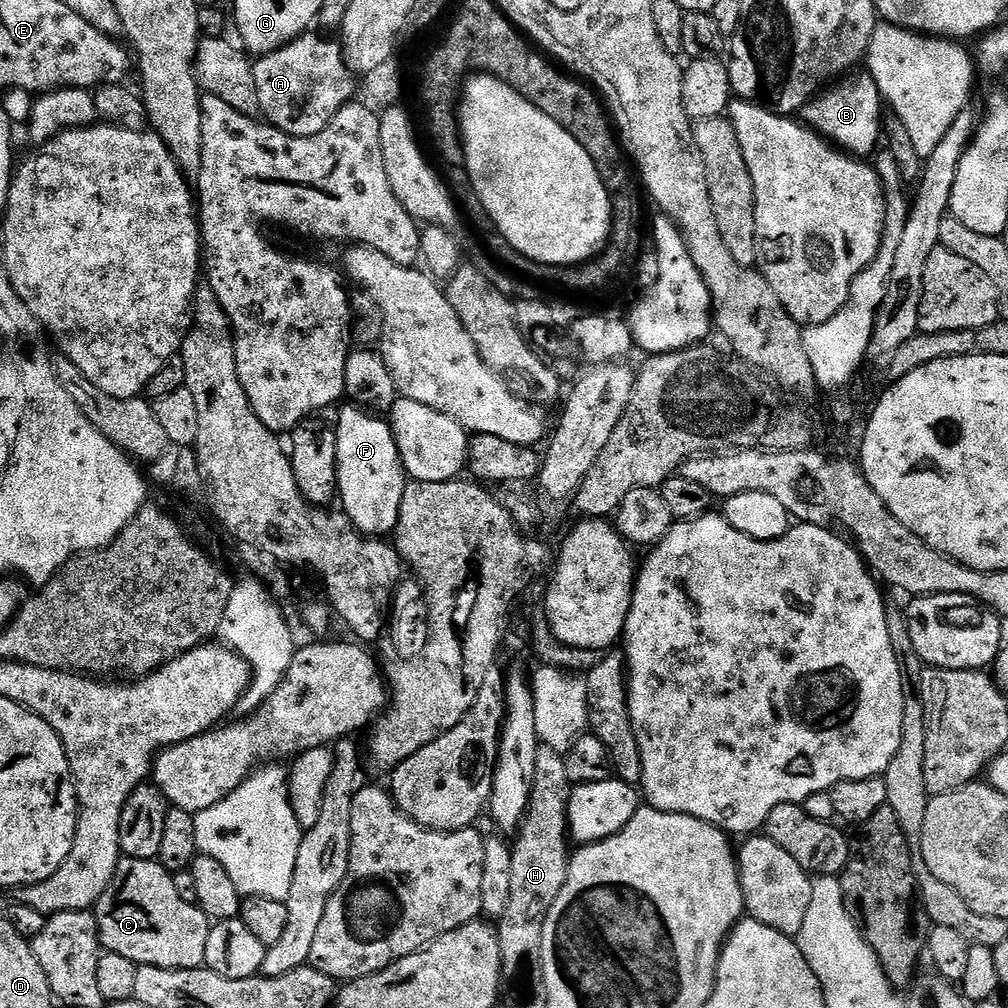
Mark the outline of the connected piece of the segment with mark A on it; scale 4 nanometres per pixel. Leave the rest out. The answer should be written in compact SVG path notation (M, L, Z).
M312 35L299 36L252 65L263 119L288 136L313 136L326 130L338 110L355 97L358 80L346 66L344 49L335 39Z

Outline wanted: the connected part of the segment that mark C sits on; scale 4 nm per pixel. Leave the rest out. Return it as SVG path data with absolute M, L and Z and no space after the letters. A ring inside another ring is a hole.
M159 859L119 860L112 880L104 887L104 892L94 905L103 951L122 954L122 958L130 958L130 962L137 966L145 964L159 968L199 968L204 964L210 921L197 904L186 902L178 894L172 875L160 865Z

